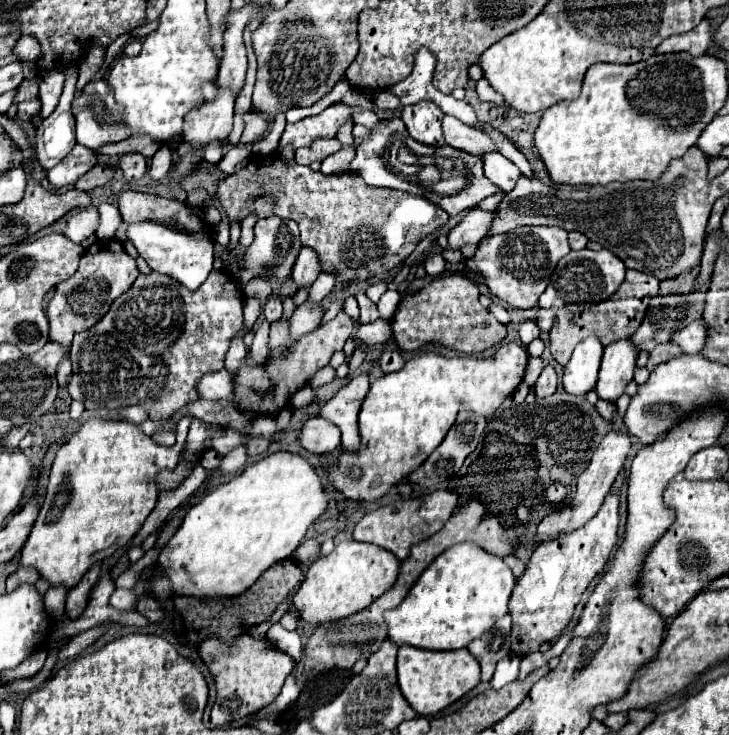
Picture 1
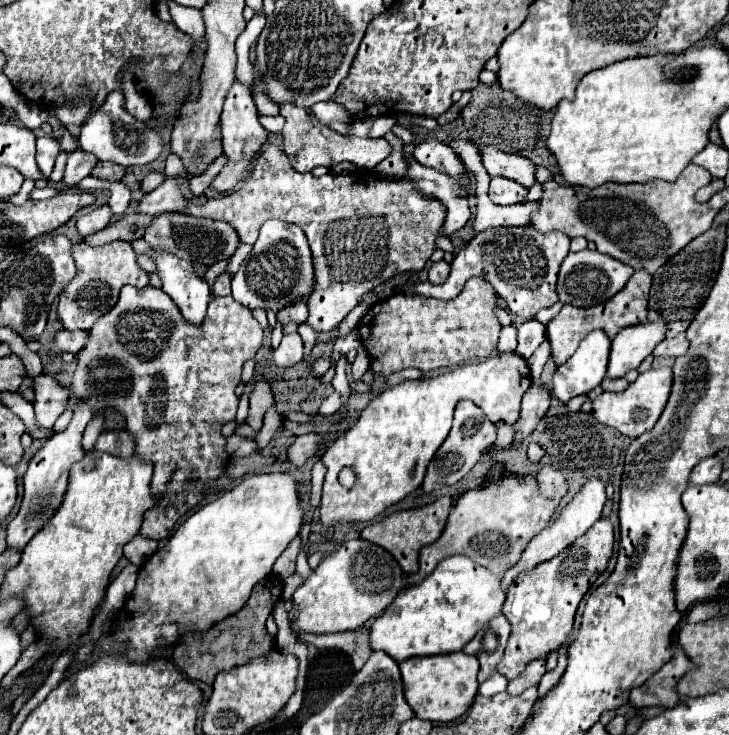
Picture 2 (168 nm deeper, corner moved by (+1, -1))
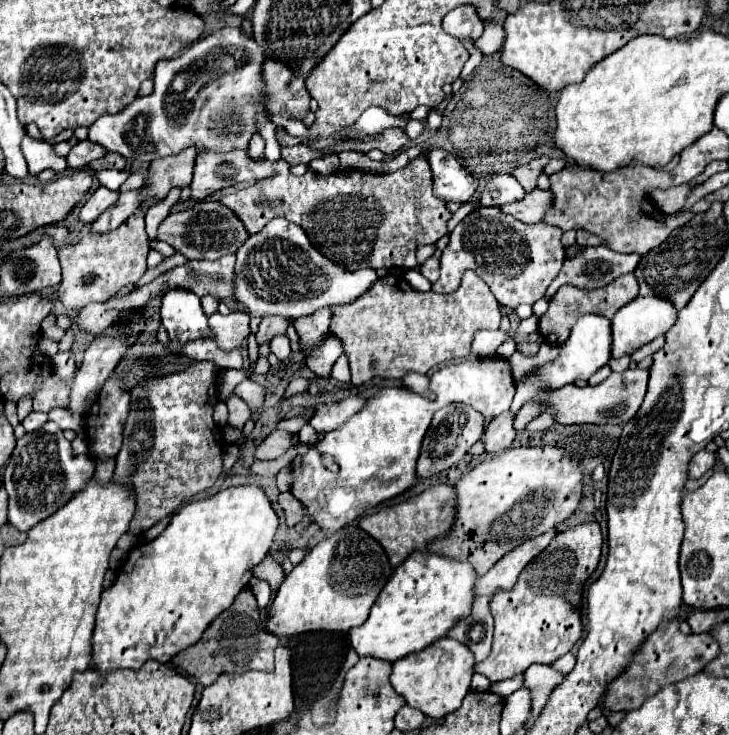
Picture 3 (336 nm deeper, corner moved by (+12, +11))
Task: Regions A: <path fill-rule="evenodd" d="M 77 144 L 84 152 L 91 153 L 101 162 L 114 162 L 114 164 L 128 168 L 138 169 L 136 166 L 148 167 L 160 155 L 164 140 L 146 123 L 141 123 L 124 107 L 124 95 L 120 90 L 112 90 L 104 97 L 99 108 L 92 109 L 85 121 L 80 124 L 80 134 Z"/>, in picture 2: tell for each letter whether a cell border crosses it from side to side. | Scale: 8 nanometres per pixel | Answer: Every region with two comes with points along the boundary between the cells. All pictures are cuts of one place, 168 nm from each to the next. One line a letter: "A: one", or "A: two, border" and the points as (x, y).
A: one

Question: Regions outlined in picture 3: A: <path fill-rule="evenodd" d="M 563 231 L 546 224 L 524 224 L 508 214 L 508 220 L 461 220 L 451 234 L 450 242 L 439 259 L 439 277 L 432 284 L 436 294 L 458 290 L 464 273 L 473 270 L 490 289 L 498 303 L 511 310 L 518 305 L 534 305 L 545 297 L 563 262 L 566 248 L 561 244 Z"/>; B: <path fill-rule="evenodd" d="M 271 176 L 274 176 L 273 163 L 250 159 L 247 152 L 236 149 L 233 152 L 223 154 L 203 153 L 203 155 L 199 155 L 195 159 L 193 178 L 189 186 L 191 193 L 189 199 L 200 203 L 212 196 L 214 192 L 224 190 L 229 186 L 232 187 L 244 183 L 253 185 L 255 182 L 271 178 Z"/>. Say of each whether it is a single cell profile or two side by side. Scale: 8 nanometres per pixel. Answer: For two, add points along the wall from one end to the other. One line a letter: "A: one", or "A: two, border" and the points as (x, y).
A: one
B: one

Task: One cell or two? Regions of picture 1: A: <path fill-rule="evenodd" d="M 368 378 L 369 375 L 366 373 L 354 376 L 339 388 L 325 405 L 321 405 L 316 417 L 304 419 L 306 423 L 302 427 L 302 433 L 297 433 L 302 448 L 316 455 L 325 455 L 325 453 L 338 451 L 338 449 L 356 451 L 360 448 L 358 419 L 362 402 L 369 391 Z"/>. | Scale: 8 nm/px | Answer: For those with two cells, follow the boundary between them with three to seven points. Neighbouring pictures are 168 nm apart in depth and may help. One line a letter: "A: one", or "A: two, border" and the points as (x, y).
A: two, border (316, 416), (326, 418), (339, 430), (340, 448)

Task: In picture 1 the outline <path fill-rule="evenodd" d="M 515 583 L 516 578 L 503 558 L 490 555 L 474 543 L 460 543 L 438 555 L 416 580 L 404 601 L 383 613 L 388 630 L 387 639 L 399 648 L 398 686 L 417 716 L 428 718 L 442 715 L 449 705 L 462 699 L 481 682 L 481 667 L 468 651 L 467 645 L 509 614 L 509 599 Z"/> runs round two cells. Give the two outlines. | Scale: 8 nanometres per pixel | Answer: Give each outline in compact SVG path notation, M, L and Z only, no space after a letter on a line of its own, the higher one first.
M471 542L454 545L443 551L428 565L398 607L383 613L388 630L387 639L398 648L402 645L433 651L467 648L470 642L483 635L485 631L501 621L502 617L509 614L509 599L515 583L516 578L503 558L496 558L483 547Z
M402 645L397 654L397 678L400 692L417 716L436 717L481 682L481 667L467 648L433 651Z

